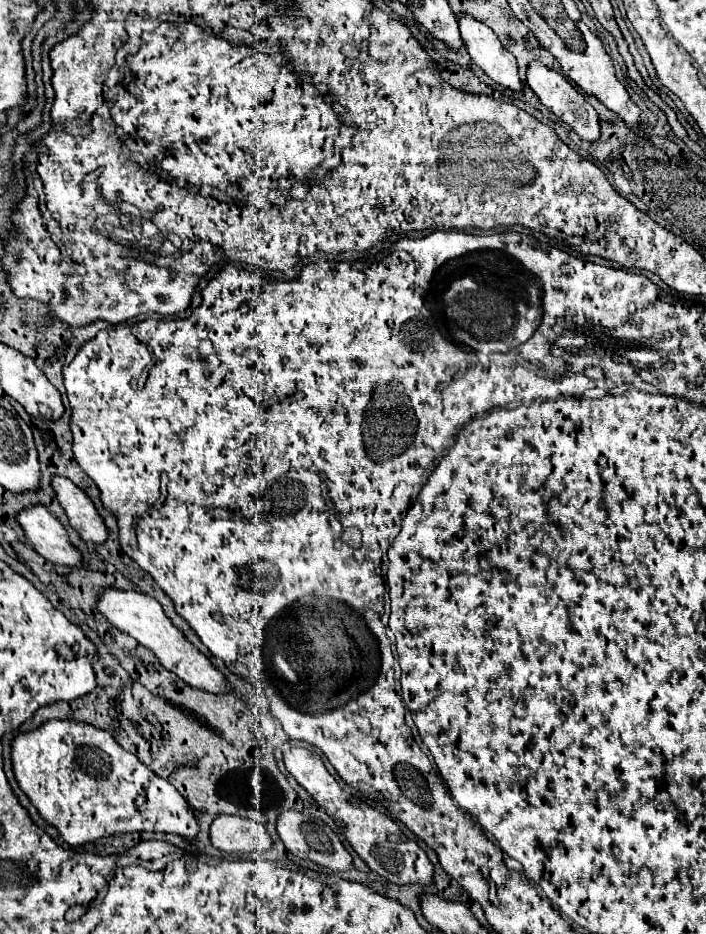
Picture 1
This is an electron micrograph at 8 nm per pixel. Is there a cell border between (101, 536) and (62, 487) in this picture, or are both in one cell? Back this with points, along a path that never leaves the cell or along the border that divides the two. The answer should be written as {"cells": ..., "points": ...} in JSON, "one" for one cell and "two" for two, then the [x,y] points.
{"cells":"one","points":[[79,514]]}

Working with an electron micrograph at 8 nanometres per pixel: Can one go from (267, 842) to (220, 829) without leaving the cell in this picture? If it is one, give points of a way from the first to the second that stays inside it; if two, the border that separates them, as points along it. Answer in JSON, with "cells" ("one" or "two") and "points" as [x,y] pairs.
{"cells":"one","points":[[244,839]]}

